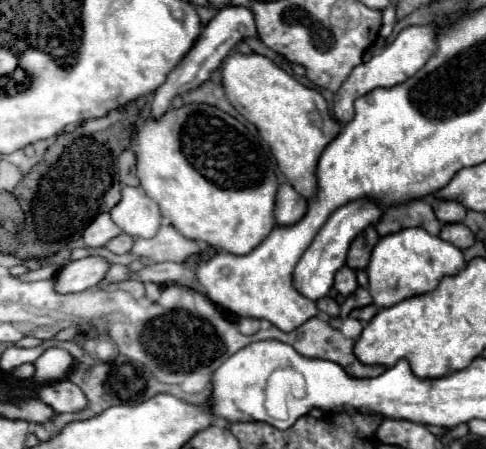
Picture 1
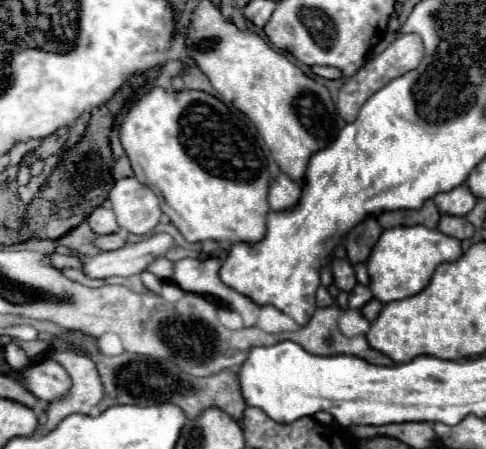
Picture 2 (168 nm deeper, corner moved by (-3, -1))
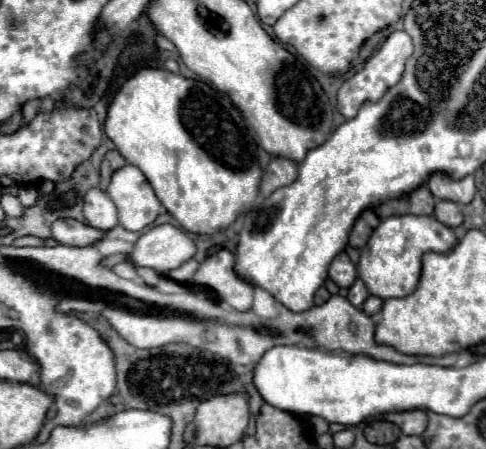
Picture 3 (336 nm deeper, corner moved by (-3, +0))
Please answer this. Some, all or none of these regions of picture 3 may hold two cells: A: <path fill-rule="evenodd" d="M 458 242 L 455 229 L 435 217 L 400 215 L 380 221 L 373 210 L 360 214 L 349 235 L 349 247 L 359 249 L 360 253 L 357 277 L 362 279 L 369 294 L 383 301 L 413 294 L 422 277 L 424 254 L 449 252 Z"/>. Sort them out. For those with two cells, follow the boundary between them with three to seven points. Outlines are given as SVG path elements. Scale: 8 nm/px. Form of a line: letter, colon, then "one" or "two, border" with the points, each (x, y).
A: two, border (381, 221), (371, 231), (367, 242), (359, 249)

